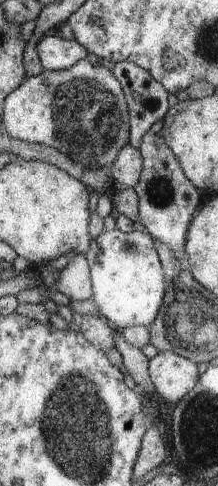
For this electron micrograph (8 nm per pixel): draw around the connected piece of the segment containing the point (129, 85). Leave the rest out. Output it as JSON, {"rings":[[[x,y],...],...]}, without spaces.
{"rings":[[[123,61],[115,63],[111,72],[120,82],[123,89],[128,109],[129,109],[129,133],[131,136],[130,144],[134,148],[139,148],[141,137],[156,123],[159,119],[163,119],[168,107],[168,90],[160,85],[148,71],[141,68],[131,61]]]}

